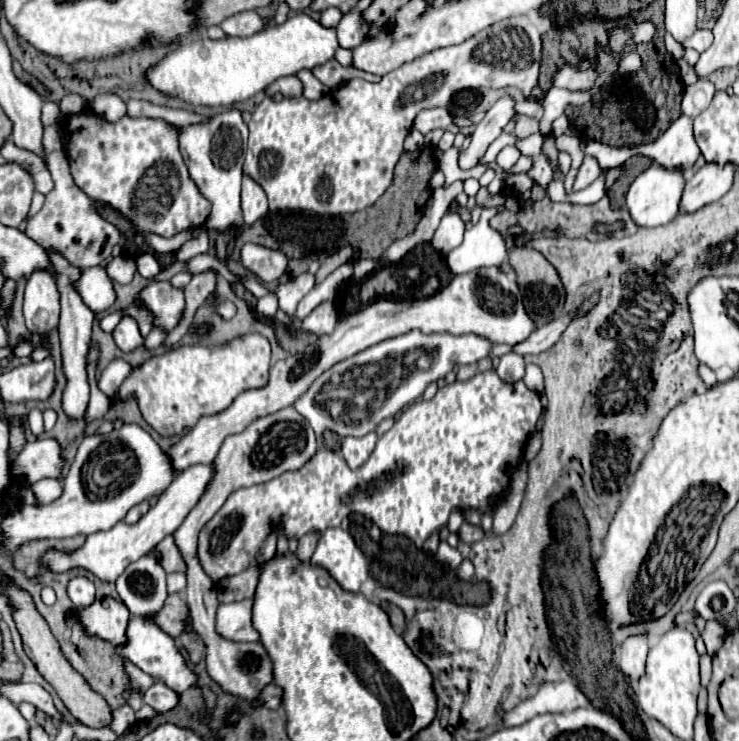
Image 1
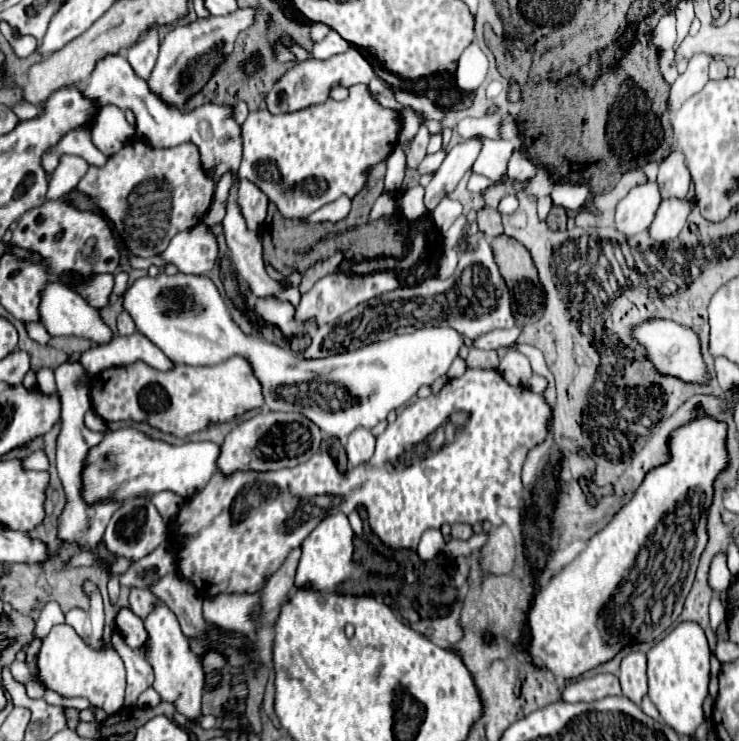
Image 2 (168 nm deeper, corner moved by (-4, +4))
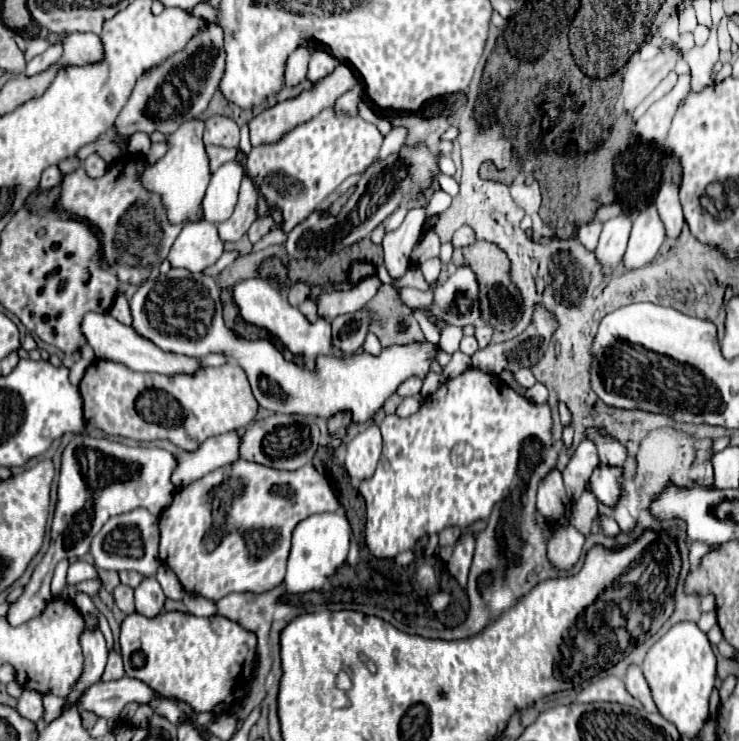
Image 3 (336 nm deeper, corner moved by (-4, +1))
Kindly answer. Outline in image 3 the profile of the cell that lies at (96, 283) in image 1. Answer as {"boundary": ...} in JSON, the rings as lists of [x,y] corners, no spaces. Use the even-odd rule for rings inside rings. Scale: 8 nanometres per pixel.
{"boundary":[[[171,269],[155,281],[145,281],[135,291],[135,307],[131,307],[133,329],[143,339],[149,339],[161,351],[205,357],[209,353],[223,353],[235,361],[249,377],[253,395],[259,407],[285,415],[309,415],[331,419],[333,415],[349,415],[349,427],[369,423],[379,413],[385,401],[397,393],[401,383],[409,377],[425,377],[431,363],[437,361],[439,345],[431,341],[413,341],[407,345],[383,347],[379,355],[359,353],[347,357],[321,355],[315,359],[315,369],[285,361],[281,351],[265,341],[249,341],[229,329],[223,321],[223,305],[219,299],[219,285],[213,277],[191,273],[185,269]]]}

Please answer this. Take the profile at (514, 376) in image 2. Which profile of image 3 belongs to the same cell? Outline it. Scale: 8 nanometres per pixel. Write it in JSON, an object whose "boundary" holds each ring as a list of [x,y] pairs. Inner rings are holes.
{"boundary":[[[523,367],[523,369],[519,369],[519,371],[515,371],[513,373],[513,377],[515,377],[515,383],[517,385],[521,385],[521,387],[531,387],[533,383],[535,383],[535,377],[533,377],[533,373],[531,373],[531,369],[527,369],[527,367]]]}

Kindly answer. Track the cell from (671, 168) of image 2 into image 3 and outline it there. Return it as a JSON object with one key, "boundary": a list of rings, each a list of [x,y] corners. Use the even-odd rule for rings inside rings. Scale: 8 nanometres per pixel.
{"boundary":[[[663,183],[657,197],[655,197],[659,215],[665,223],[667,235],[677,237],[681,233],[681,227],[685,223],[683,211],[681,211],[681,201],[679,201],[679,185],[673,183]]]}

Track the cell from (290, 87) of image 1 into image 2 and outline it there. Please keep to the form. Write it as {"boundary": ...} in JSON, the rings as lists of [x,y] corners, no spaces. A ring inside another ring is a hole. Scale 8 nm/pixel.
{"boundary":[[[349,48],[347,52],[343,54],[337,54],[325,62],[321,60],[305,60],[293,68],[287,70],[287,74],[273,86],[271,94],[267,94],[265,102],[267,102],[267,110],[271,114],[285,114],[285,108],[287,112],[297,112],[297,110],[303,110],[307,106],[313,106],[313,104],[323,104],[325,100],[329,100],[329,92],[333,86],[355,86],[355,84],[365,84],[371,92],[371,96],[381,104],[381,106],[393,106],[393,108],[399,108],[397,102],[393,100],[391,92],[387,90],[385,82],[381,82],[375,72],[373,72],[373,66],[371,62],[357,50],[357,48]]]}

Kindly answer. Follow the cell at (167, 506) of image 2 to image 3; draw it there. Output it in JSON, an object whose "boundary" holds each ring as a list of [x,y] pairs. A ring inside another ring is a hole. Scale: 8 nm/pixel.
{"boundary":[[[77,435],[73,441],[69,441],[69,445],[63,449],[63,455],[61,455],[59,501],[57,501],[57,507],[55,507],[53,523],[51,523],[51,543],[49,543],[49,549],[47,549],[43,561],[33,571],[31,581],[25,585],[23,595],[9,607],[9,611],[5,615],[9,619],[9,625],[17,627],[17,625],[41,615],[41,611],[53,599],[51,579],[53,579],[53,571],[55,571],[57,563],[63,561],[63,559],[73,563],[73,561],[81,559],[83,555],[87,555],[91,539],[101,531],[101,527],[107,523],[109,517],[133,511],[137,507],[145,507],[153,515],[161,515],[161,511],[165,511],[165,507],[169,507],[169,503],[173,501],[173,495],[175,495],[175,487],[169,479],[173,467],[175,467],[175,457],[165,449],[127,447],[127,445],[121,445],[121,443],[115,443],[115,441],[93,441],[87,435]]]}

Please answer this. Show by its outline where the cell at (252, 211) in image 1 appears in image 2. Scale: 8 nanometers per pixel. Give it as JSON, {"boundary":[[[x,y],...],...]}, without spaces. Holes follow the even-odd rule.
{"boundary":[[[239,180],[237,204],[247,222],[247,228],[259,230],[259,226],[267,216],[267,204],[269,204],[267,196],[255,184],[249,184],[249,180]]]}

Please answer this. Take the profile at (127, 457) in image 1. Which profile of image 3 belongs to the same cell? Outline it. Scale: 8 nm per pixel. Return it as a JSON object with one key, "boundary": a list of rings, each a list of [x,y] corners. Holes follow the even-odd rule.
{"boundary":[[[225,433],[203,441],[195,451],[181,451],[177,455],[177,467],[173,469],[173,485],[177,489],[201,479],[213,469],[225,467],[239,459],[239,435]]]}

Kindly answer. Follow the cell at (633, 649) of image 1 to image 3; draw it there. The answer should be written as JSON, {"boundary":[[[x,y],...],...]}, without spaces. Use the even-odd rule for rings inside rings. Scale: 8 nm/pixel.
{"boundary":[[[631,665],[631,667],[627,669],[625,687],[627,687],[627,691],[631,693],[631,697],[635,697],[635,699],[639,699],[639,701],[643,703],[645,711],[649,711],[649,713],[657,711],[657,707],[653,705],[653,699],[651,699],[651,693],[649,693],[649,685],[647,685],[647,681],[645,681],[639,665]]]}

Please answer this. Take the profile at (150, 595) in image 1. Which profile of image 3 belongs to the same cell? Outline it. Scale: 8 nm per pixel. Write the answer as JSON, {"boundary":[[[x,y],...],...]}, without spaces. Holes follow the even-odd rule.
{"boundary":[[[161,565],[161,567],[157,569],[155,579],[159,581],[159,585],[161,585],[163,593],[165,593],[169,599],[183,599],[185,591],[183,591],[183,587],[181,587],[181,583],[179,583],[177,575],[175,575],[169,567]]]}

